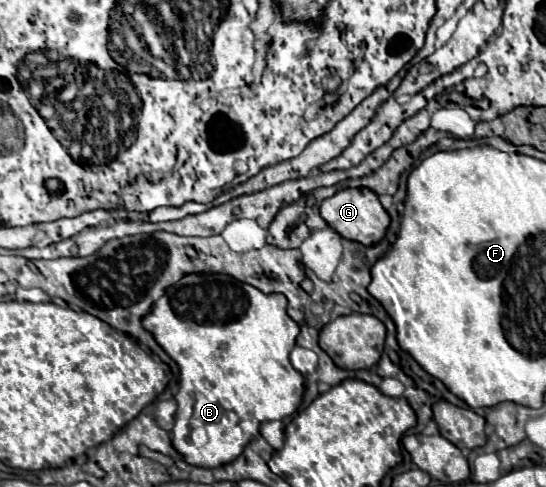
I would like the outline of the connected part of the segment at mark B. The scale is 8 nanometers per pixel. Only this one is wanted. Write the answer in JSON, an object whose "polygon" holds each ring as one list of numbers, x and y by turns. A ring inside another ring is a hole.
{"polygon":[[186,274,182,276,176,284,168,286,164,296,158,298,154,304,152,304,152,310,142,316,142,326,154,336,154,340,166,350,166,354,178,364,180,368,180,390,178,394,174,396,176,400,176,416,174,416,174,428,172,428,172,446,174,450,184,458,184,462,192,464,192,466,200,466,200,468,218,468,218,466,224,466,232,460,236,460,244,446,252,440,252,436,258,434,258,428,262,422,268,422,268,420,282,420,286,416,292,416,298,406,300,406,300,400,302,400,302,392,304,392,304,376,292,368,290,364,290,350,294,348,296,344,296,336,300,332,298,324,286,314,286,296,282,294,264,294,260,292,258,288,250,286,250,284,244,284,244,282,238,282,230,276,218,276,218,274]]}

